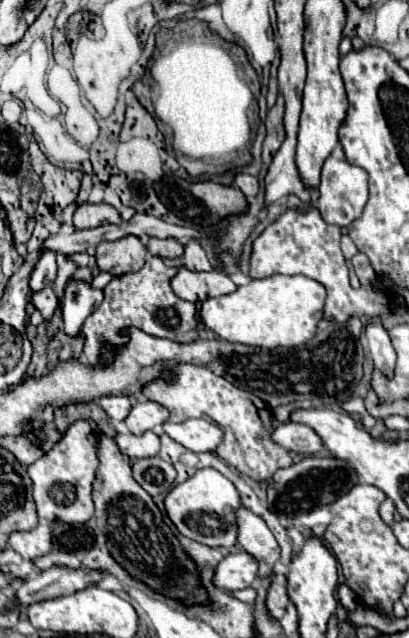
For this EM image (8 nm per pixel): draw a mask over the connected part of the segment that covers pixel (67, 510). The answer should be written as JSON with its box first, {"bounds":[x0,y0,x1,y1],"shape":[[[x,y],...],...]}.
{"bounds":[27,421,97,523],"shape":[[[87,421],[73,423],[63,437],[53,445],[49,453],[29,465],[27,473],[33,481],[33,499],[37,503],[39,517],[47,521],[87,523],[93,517],[91,483],[95,479],[97,455],[95,455],[95,431]]]}

